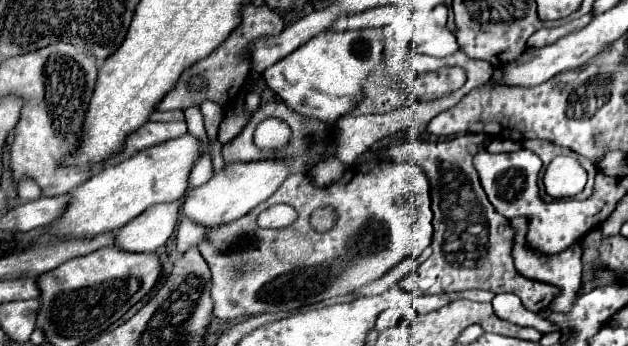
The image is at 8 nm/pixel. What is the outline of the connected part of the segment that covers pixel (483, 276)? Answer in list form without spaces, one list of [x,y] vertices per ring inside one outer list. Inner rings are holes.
[[[463,134],[445,142],[415,142],[411,162],[421,162],[419,166],[429,178],[435,234],[431,244],[433,254],[409,272],[401,280],[401,286],[407,292],[421,294],[453,292],[455,288],[487,288],[493,294],[517,294],[527,310],[537,312],[542,307],[547,310],[555,296],[559,296],[559,288],[547,282],[529,280],[515,270],[511,256],[515,230],[507,218],[495,212],[471,164],[471,158],[479,152],[479,144],[485,138],[487,136],[483,134]],[[477,250],[485,252],[477,258]]]

